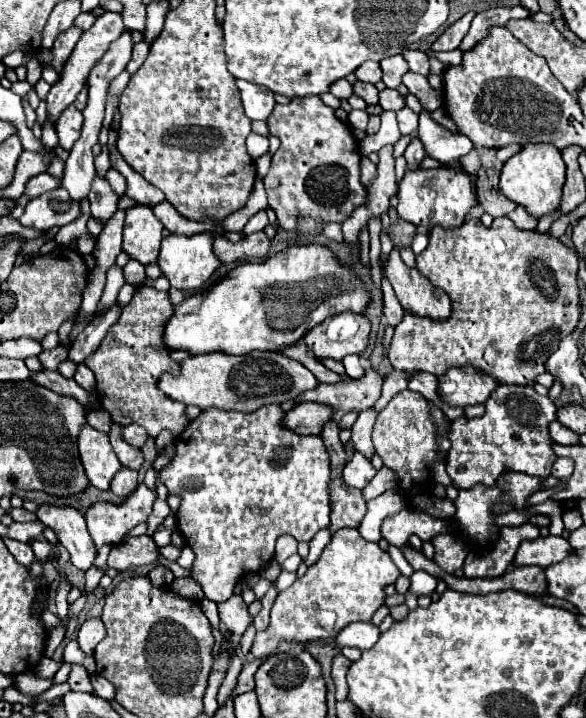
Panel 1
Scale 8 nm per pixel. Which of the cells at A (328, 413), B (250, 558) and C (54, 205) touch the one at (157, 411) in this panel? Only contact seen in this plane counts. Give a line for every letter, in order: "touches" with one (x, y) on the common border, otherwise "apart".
A: apart
B: touches (184, 430)
C: apart

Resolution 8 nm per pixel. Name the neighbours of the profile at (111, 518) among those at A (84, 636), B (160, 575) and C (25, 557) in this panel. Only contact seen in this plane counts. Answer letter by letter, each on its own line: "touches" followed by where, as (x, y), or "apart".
A: apart
B: apart
C: apart

